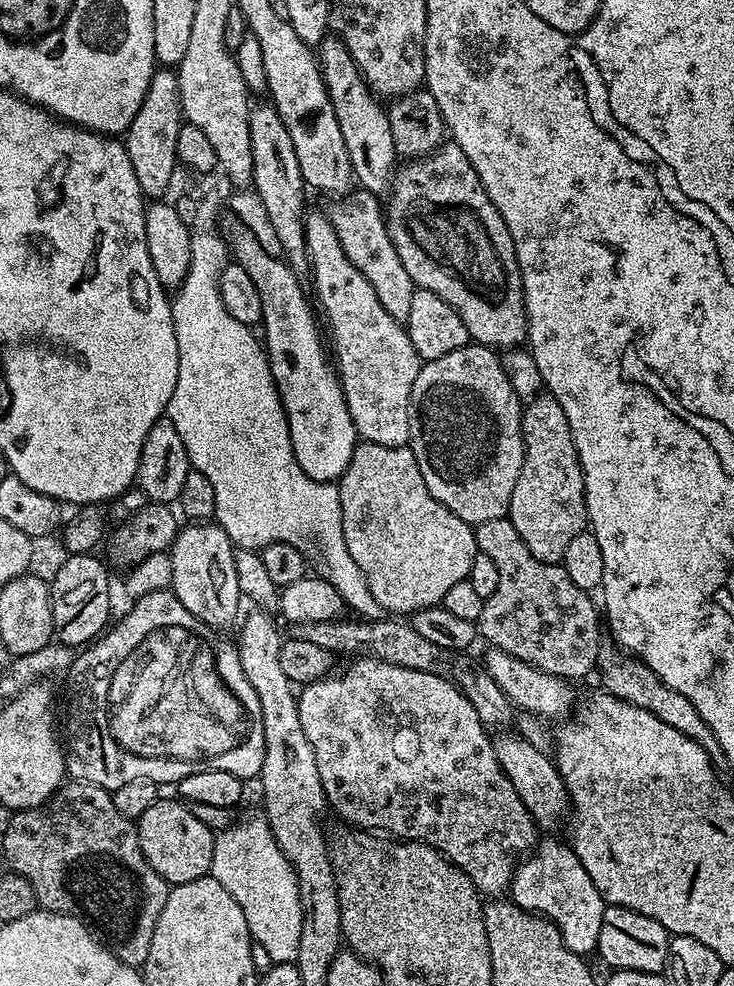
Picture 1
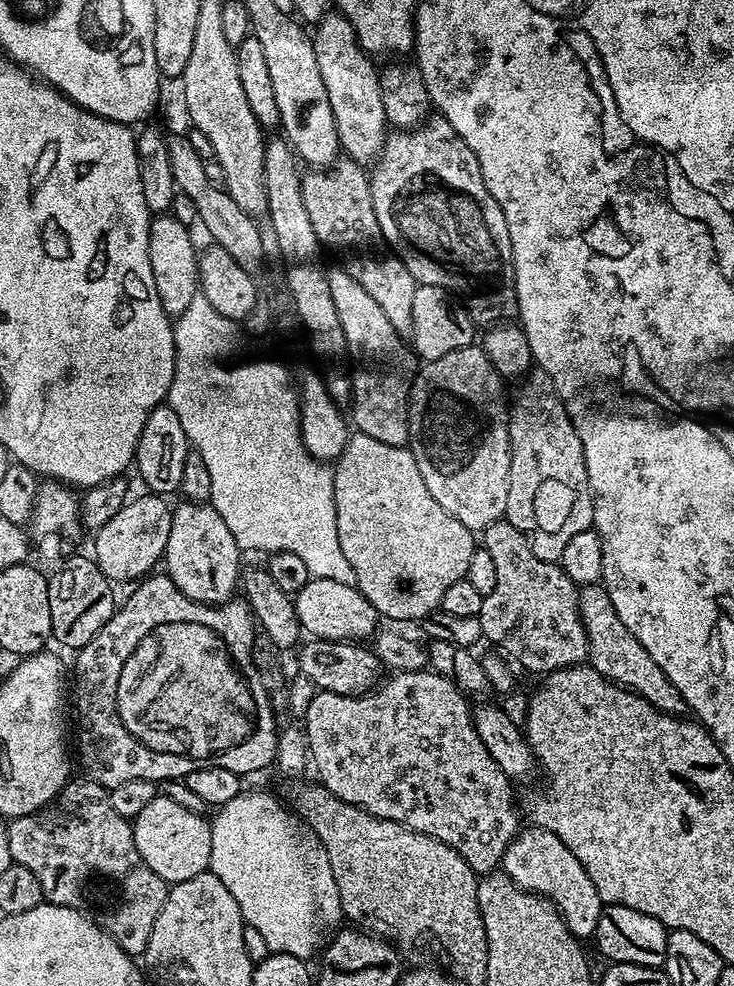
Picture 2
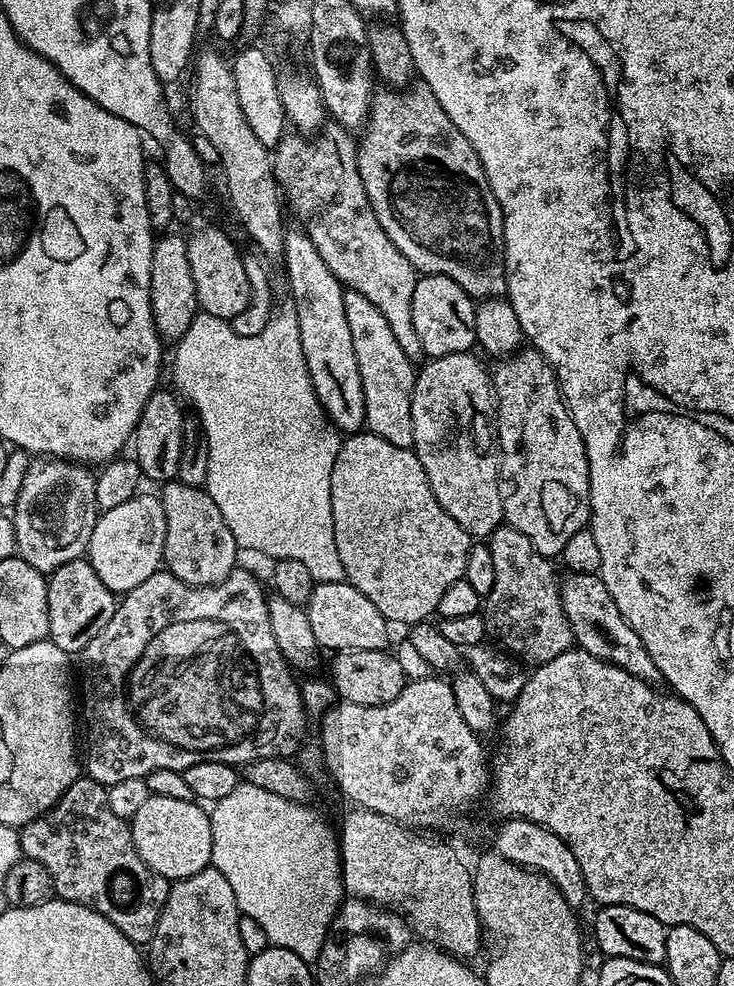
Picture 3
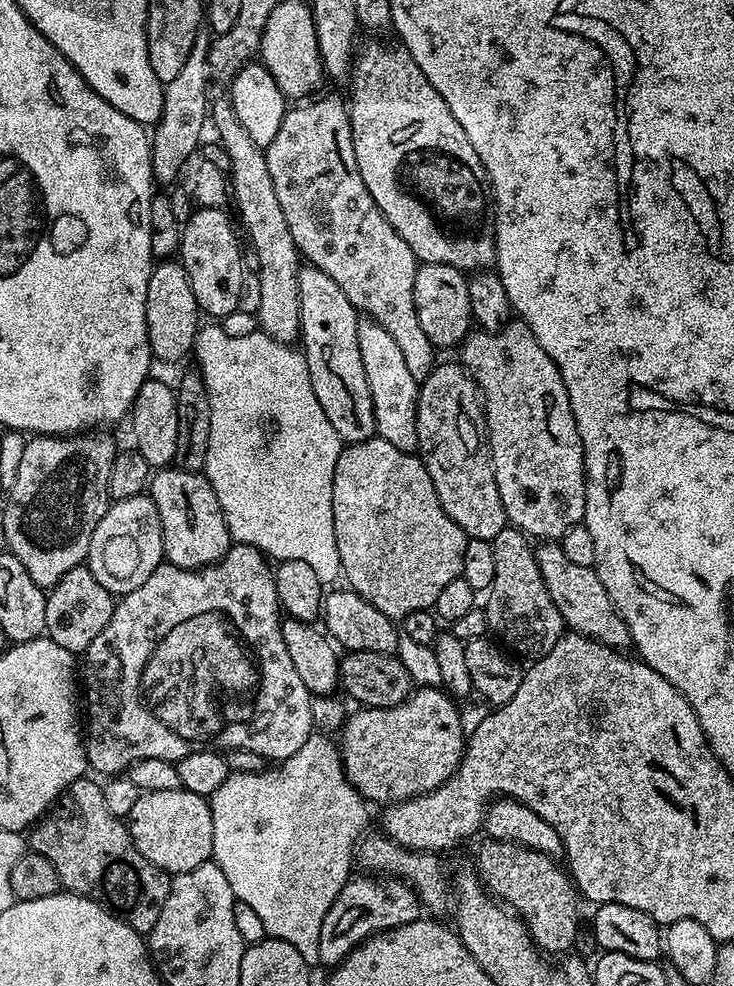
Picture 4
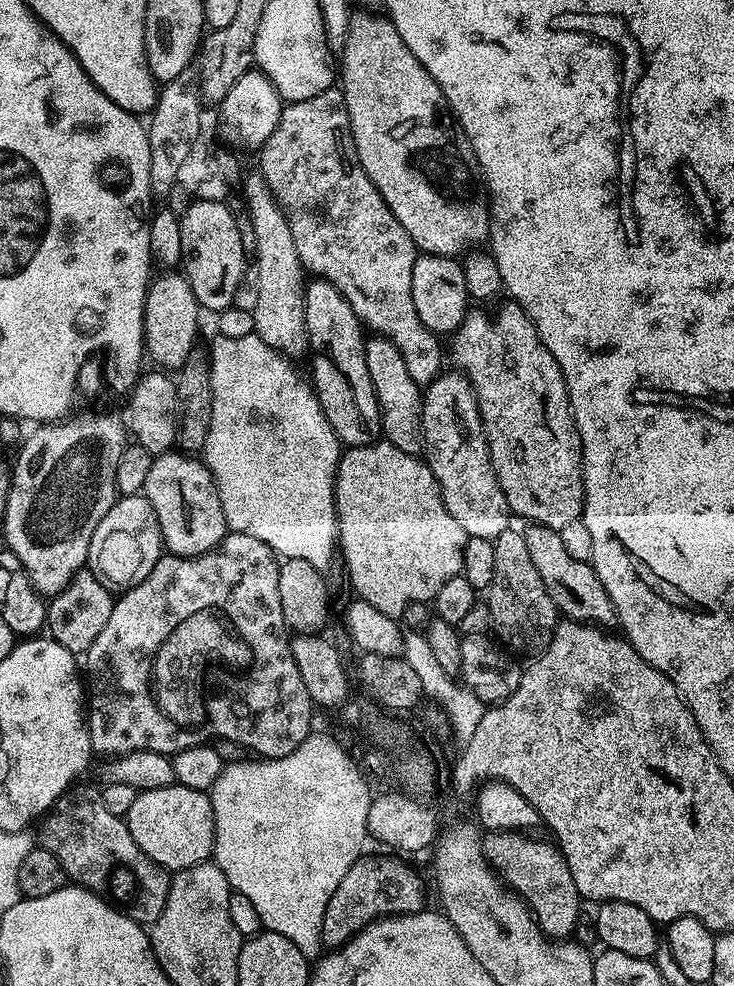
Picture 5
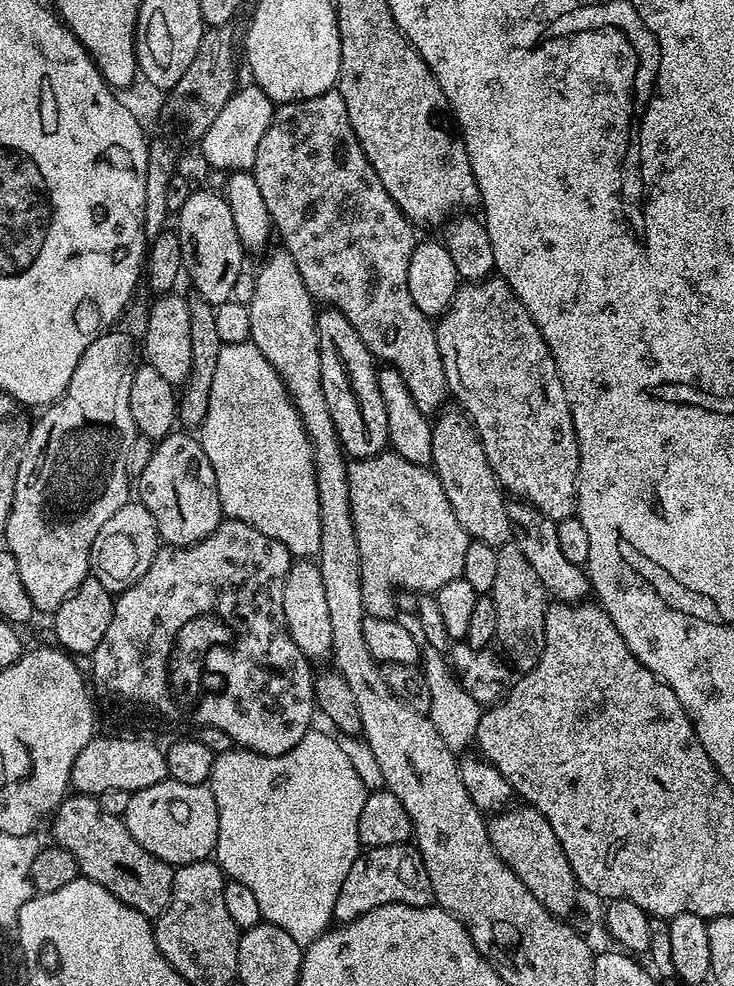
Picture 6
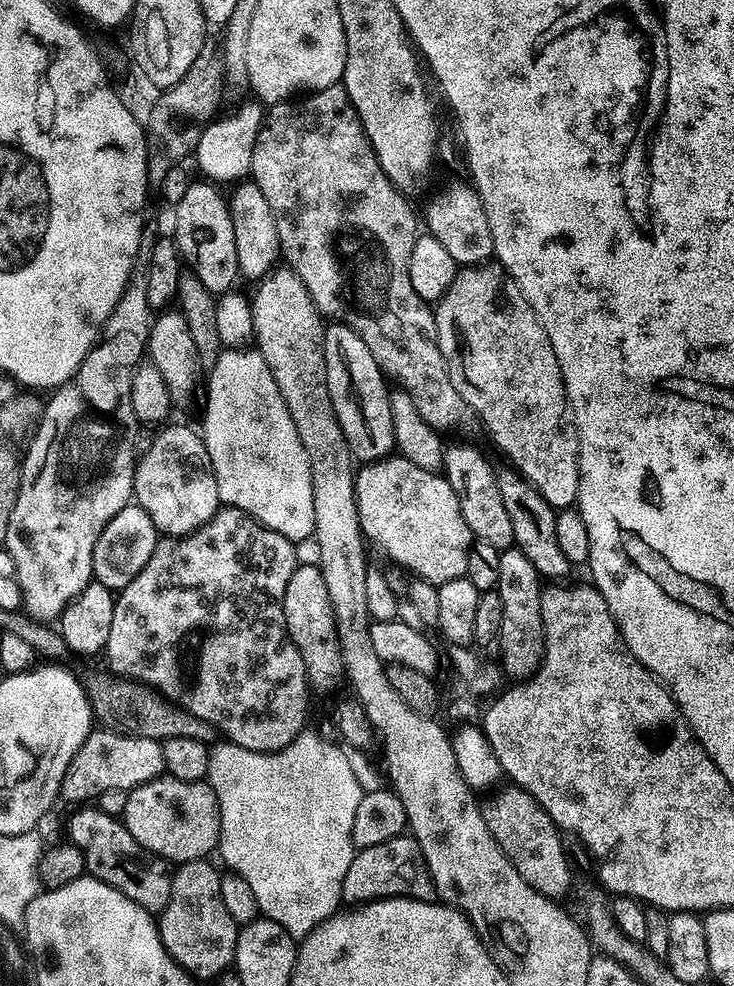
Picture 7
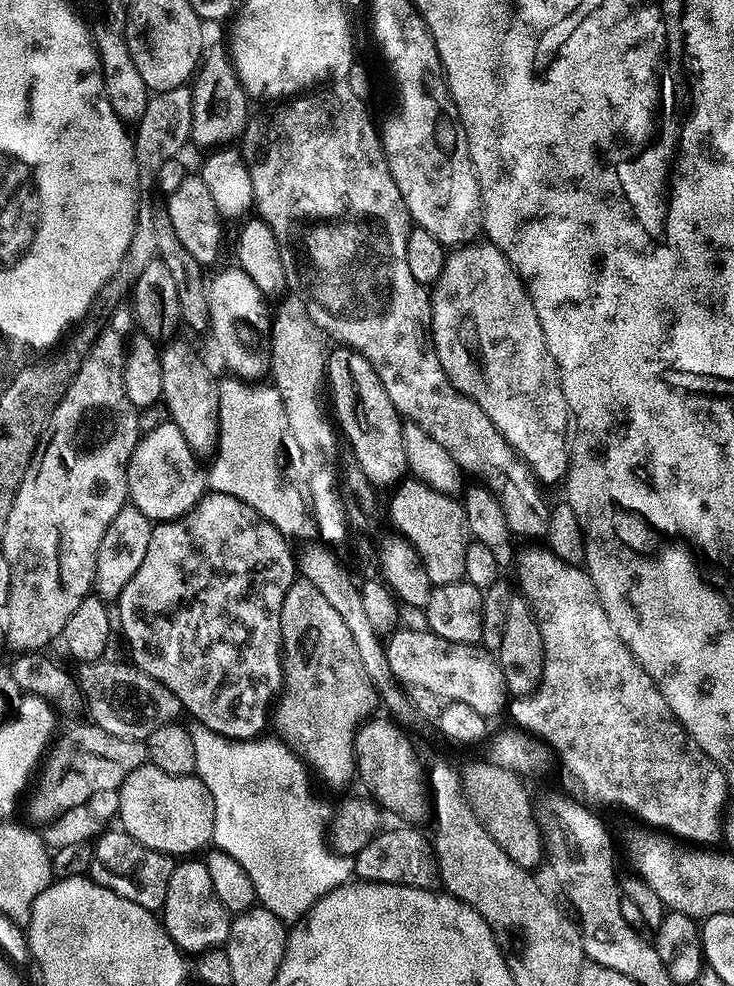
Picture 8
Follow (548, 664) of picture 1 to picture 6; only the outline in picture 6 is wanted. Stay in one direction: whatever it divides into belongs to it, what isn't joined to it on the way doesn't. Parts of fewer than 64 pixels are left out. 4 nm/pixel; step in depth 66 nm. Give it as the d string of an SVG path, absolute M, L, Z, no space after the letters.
M509 542L499 545L498 571L494 573L494 586L490 595L494 608L498 610L495 643L500 644L499 651L517 673L529 672L538 666L538 658L542 658L546 642L546 610L550 600L538 574L534 574L530 562L526 562L526 554L522 554L519 544Z

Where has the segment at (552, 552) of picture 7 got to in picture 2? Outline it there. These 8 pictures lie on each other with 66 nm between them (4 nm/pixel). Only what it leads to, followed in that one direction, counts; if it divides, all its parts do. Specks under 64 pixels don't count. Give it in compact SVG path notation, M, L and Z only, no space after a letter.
M584 586L579 589L578 595L582 626L588 635L587 663L590 667L598 670L598 674L602 674L607 680L613 680L615 684L620 684L623 688L637 692L639 696L646 698L646 702L650 702L650 706L654 706L671 716L683 717L689 711L689 707L682 698L678 686L674 686L674 682L670 682L666 678L666 674L662 674L662 666L658 666L658 662L654 662L654 658L650 658L650 654L646 654L646 646L642 646L638 642L638 638L634 638L634 634L630 634L630 630L626 630L622 618L618 618L618 610L614 610L614 602L610 602L610 594L607 590L602 586Z

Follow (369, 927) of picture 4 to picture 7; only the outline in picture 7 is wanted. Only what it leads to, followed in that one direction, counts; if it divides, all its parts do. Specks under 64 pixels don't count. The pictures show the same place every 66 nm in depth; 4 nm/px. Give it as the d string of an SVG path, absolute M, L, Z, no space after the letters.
M401 834L378 846L366 846L353 855L350 870L342 878L340 891L343 903L348 906L367 904L370 900L382 900L386 896L405 896L415 900L436 900L436 887L430 878L426 858L411 834Z

